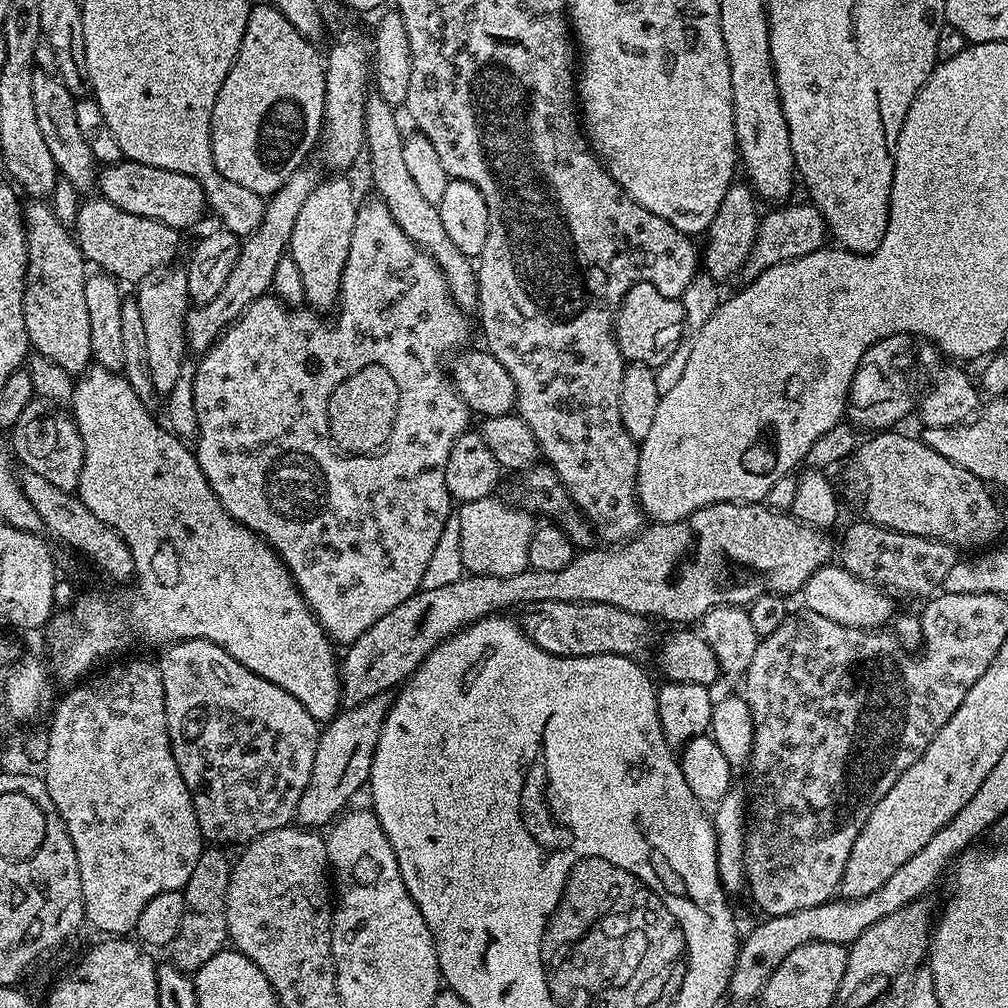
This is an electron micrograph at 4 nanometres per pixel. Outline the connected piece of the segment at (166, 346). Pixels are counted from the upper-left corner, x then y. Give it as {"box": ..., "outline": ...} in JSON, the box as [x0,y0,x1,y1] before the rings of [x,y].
{"box":[134,266,190,394],"outline":[[[169,266],[161,271],[153,272],[145,280],[139,281],[134,301],[138,304],[139,313],[142,314],[143,327],[146,330],[147,341],[147,365],[149,367],[150,380],[157,394],[167,394],[181,383],[180,375],[184,372],[184,352],[186,353],[186,319],[190,301],[188,287],[186,286],[186,274],[184,268]]]}

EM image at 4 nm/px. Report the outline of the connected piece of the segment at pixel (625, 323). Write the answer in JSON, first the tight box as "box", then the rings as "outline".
{"box":[614,280,686,369],"outline":[[[641,280],[630,286],[622,298],[620,309],[616,312],[614,325],[616,345],[628,364],[644,364],[650,369],[658,369],[676,347],[682,343],[686,325],[684,323],[684,305],[680,300],[666,298],[658,286]]]}

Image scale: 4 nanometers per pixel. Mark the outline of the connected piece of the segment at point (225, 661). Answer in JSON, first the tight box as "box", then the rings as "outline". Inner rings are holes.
{"box":[158,640,322,846],"outline":[[[177,640],[174,644],[169,644],[163,649],[164,652],[158,659],[160,677],[162,678],[162,690],[166,698],[166,726],[168,727],[168,737],[170,746],[174,754],[174,762],[178,762],[178,770],[182,774],[182,782],[186,782],[186,790],[190,790],[192,805],[198,818],[200,835],[205,841],[216,846],[229,846],[228,844],[247,845],[256,839],[257,836],[266,834],[270,830],[287,828],[293,823],[296,807],[310,782],[310,770],[314,770],[314,754],[318,750],[318,742],[322,731],[321,725],[294,698],[294,694],[286,694],[282,686],[274,686],[274,682],[266,682],[254,670],[246,670],[242,662],[235,660],[222,646],[218,646],[209,640]]]}

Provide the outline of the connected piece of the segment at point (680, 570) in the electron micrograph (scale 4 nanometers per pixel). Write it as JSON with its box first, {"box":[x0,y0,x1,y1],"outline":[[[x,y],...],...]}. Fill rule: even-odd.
{"box":[340,503,834,706],"outline":[[[767,503],[711,504],[699,508],[685,520],[669,524],[649,523],[641,527],[631,540],[611,546],[589,547],[575,553],[570,566],[562,570],[534,570],[527,568],[509,577],[464,574],[460,580],[437,589],[424,589],[406,598],[390,614],[382,614],[370,630],[366,630],[354,643],[347,645],[340,665],[340,699],[353,706],[403,685],[408,677],[439,646],[443,640],[464,631],[488,616],[512,610],[519,604],[531,606],[538,602],[574,602],[575,604],[609,604],[627,612],[660,620],[673,620],[684,626],[687,620],[699,621],[712,608],[723,604],[747,606],[759,596],[799,593],[804,583],[834,556],[834,540],[827,531],[801,524],[787,511],[776,511]]]}

